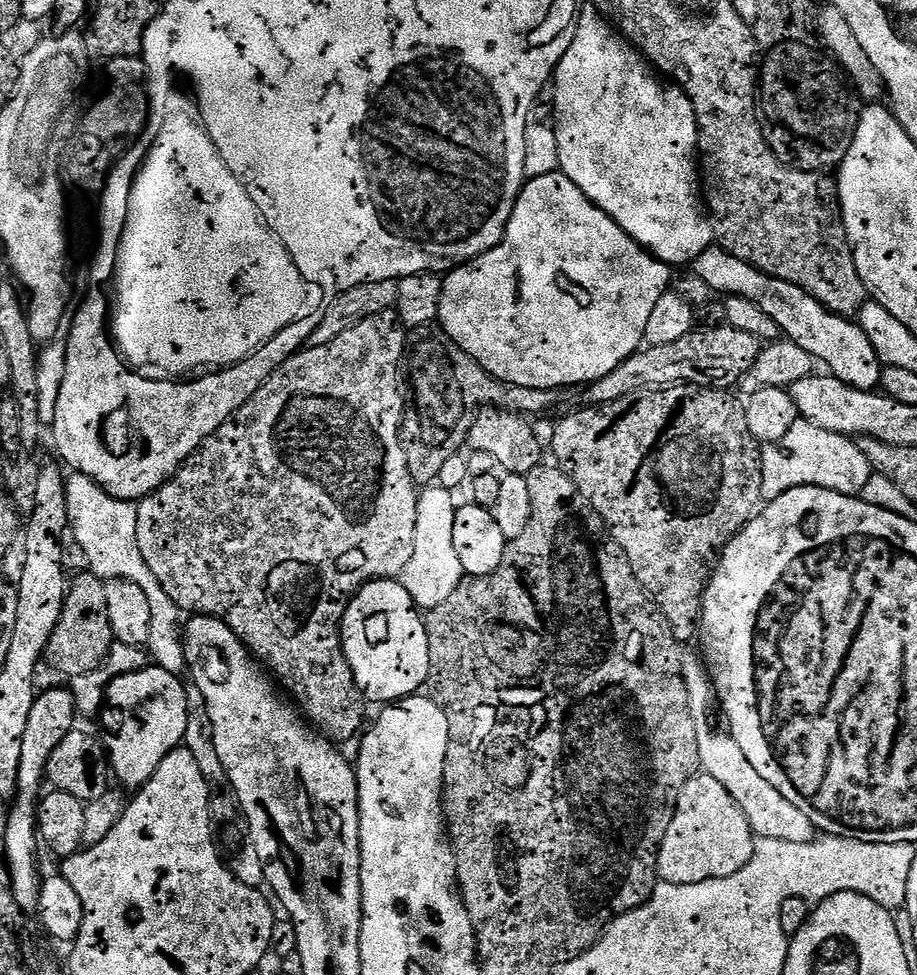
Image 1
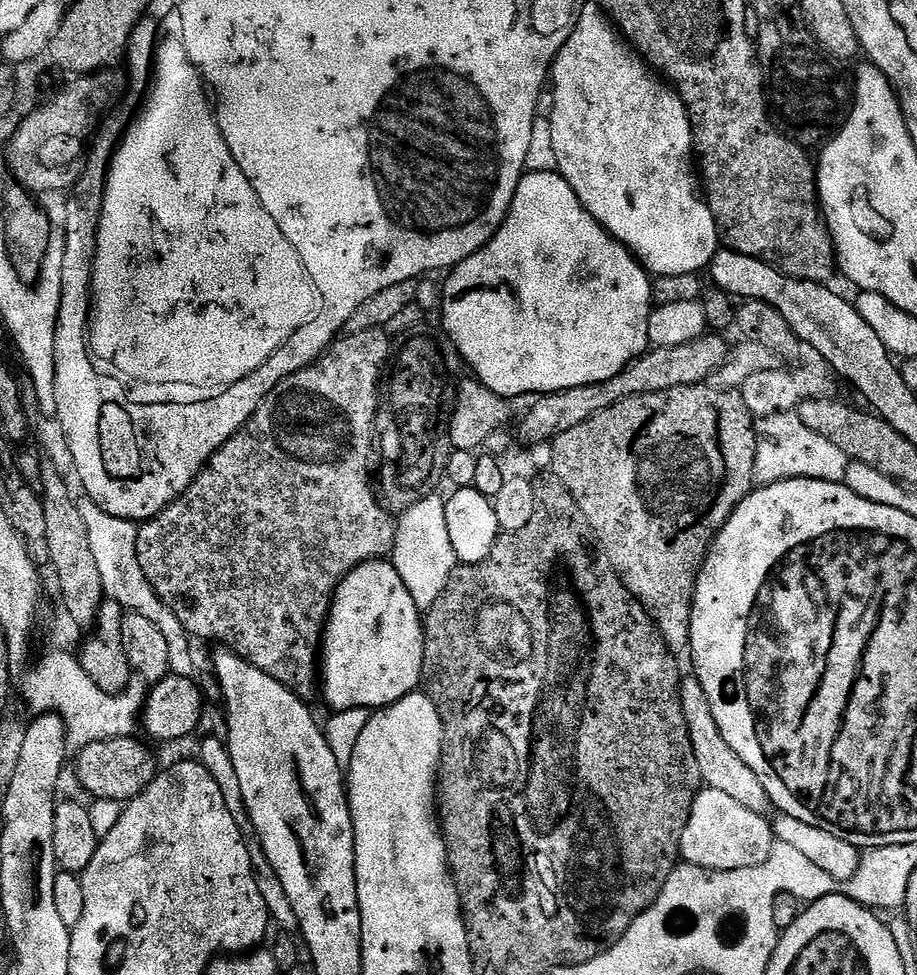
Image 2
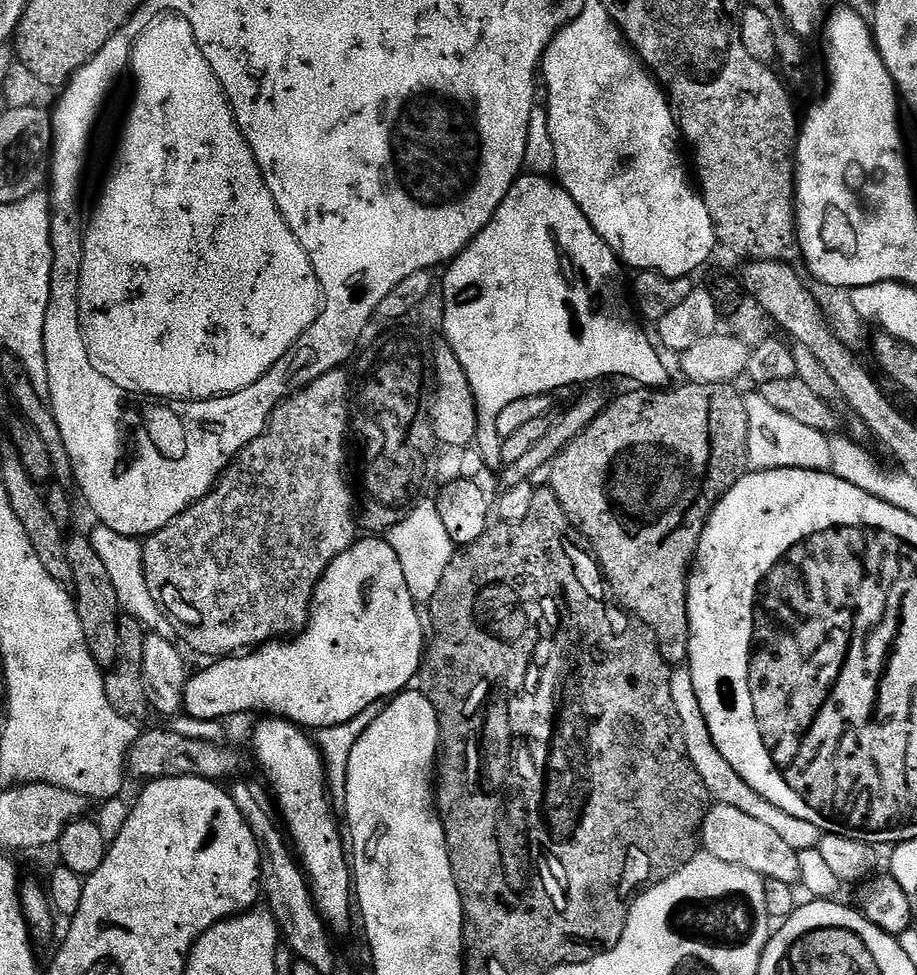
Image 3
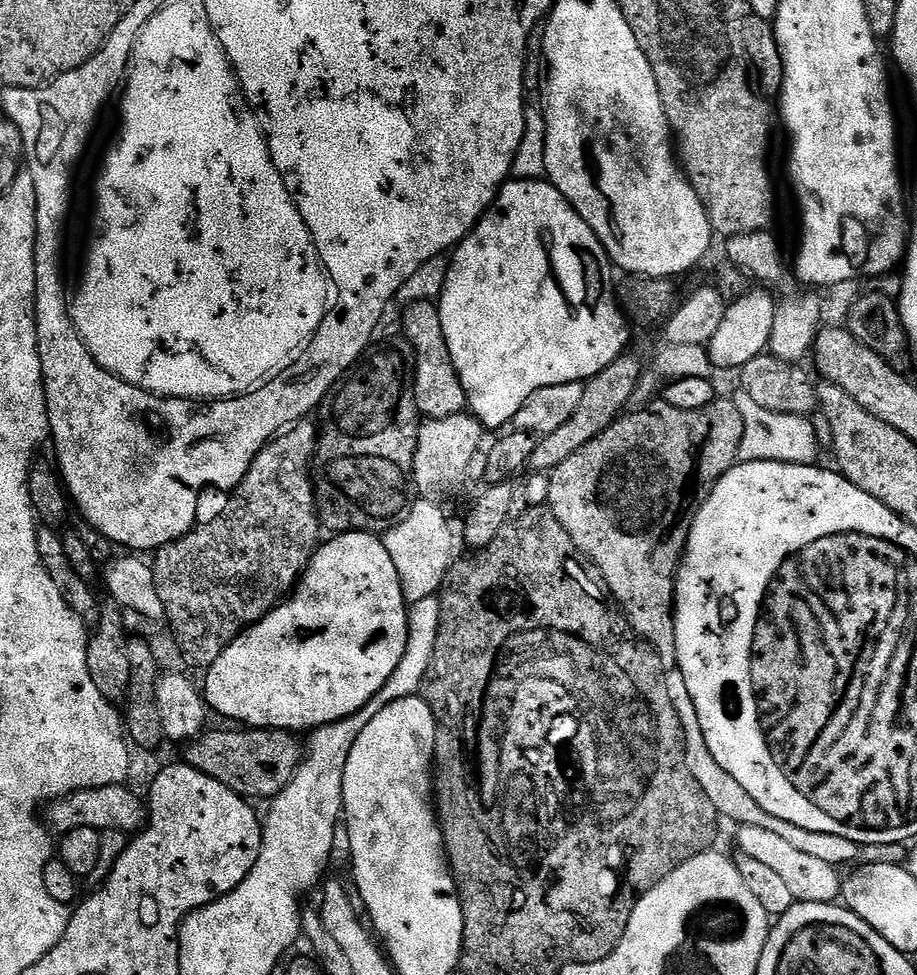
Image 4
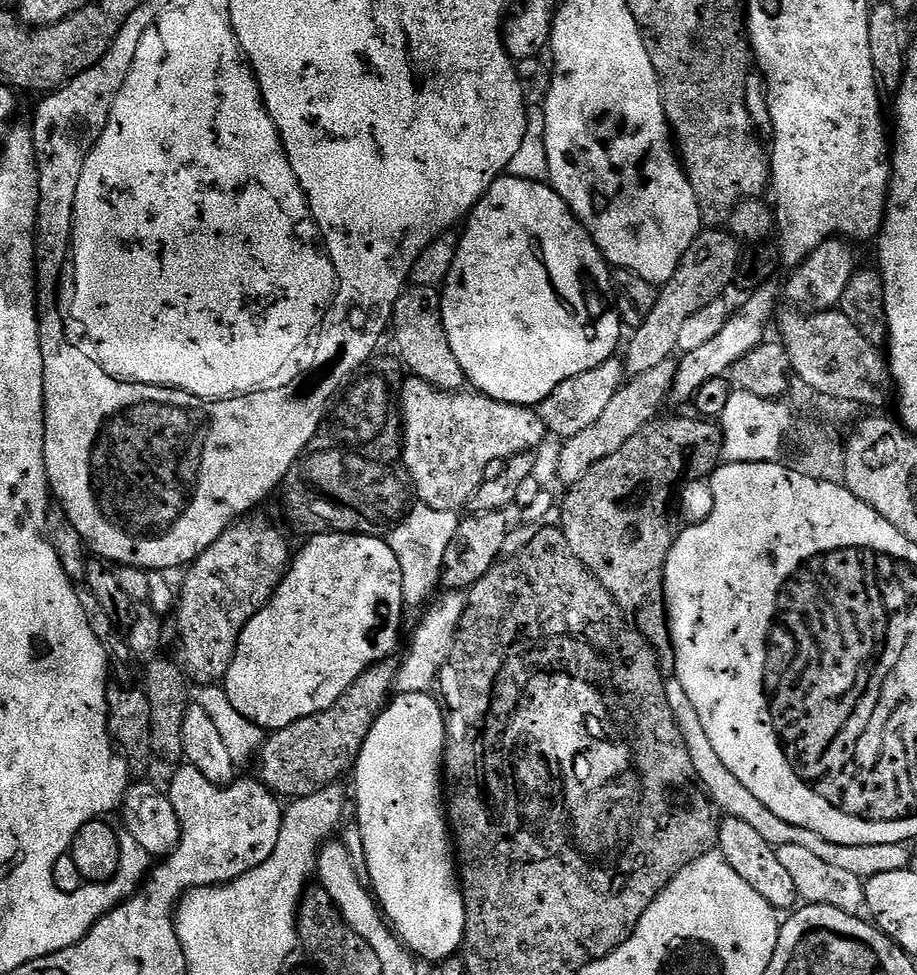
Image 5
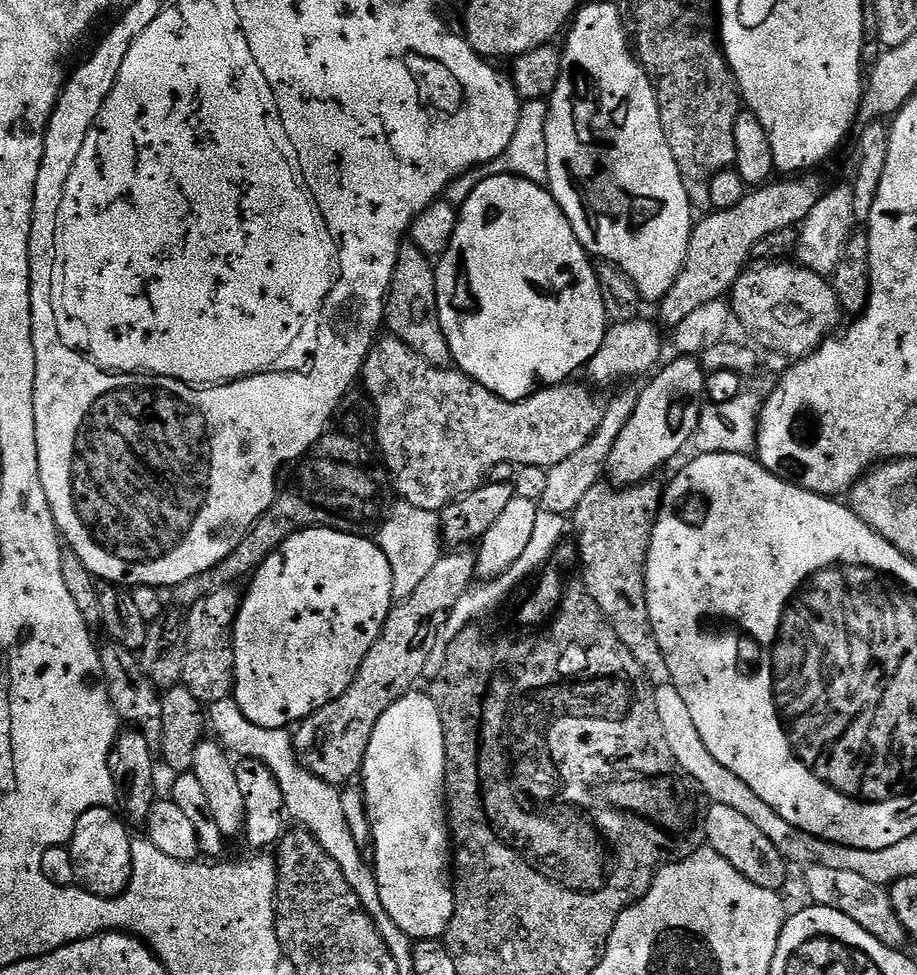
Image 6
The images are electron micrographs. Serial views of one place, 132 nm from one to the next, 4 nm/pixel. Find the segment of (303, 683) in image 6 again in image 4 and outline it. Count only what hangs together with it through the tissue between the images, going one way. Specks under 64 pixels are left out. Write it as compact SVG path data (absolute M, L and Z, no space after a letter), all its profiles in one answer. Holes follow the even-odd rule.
M348 532L333 535L325 544L321 543L308 563L308 569L297 583L294 591L283 602L276 605L271 612L267 612L257 624L244 629L230 646L221 654L213 664L207 665L208 677L202 683L204 700L213 713L225 716L228 720L241 720L241 725L248 728L278 728L281 730L297 730L296 728L308 728L315 730L324 724L337 724L345 720L358 710L362 710L396 670L402 662L402 656L406 654L408 642L408 609L410 607L404 599L402 582L398 578L398 566L394 566L394 558L386 550L383 539L371 532Z

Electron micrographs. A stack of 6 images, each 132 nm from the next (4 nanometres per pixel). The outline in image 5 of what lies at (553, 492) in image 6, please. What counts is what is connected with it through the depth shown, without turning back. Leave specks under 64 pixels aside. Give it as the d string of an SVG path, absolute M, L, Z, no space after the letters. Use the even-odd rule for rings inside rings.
M675 359L667 360L646 370L646 374L631 377L620 387L618 394L614 394L614 399L606 405L606 411L589 428L582 430L582 434L574 434L559 445L561 448L556 456L556 472L564 486L577 484L586 474L586 470L602 462L602 458L610 458L614 450L626 446L626 442L630 442L634 434L641 432L661 415L660 407L664 400L666 404L669 399L677 365Z

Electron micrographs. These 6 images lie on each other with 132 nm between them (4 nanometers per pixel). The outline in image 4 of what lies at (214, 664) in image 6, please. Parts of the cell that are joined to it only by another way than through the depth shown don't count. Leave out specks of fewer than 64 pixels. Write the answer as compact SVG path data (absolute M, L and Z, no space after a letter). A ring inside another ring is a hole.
M312 422L293 424L291 428L281 432L276 439L271 440L265 446L256 461L253 462L244 481L241 482L239 488L235 489L233 496L236 497L229 502L228 509L217 520L212 520L209 524L201 523L199 527L189 532L184 539L176 540L155 553L154 571L156 573L156 585L164 603L167 623L170 625L172 632L175 633L181 650L193 665L201 664L201 666L207 666L213 664L226 650L226 646L230 646L230 642L234 642L244 629L257 624L267 612L271 612L277 604L281 603L295 589L305 570L308 569L308 563L312 561L313 554L316 553L318 547L316 531L321 531L322 523L318 515L318 497L314 487L314 479L312 480L312 476L308 471L312 468L312 460L314 464L318 456L318 428L317 425L315 428L314 425L308 423Z

